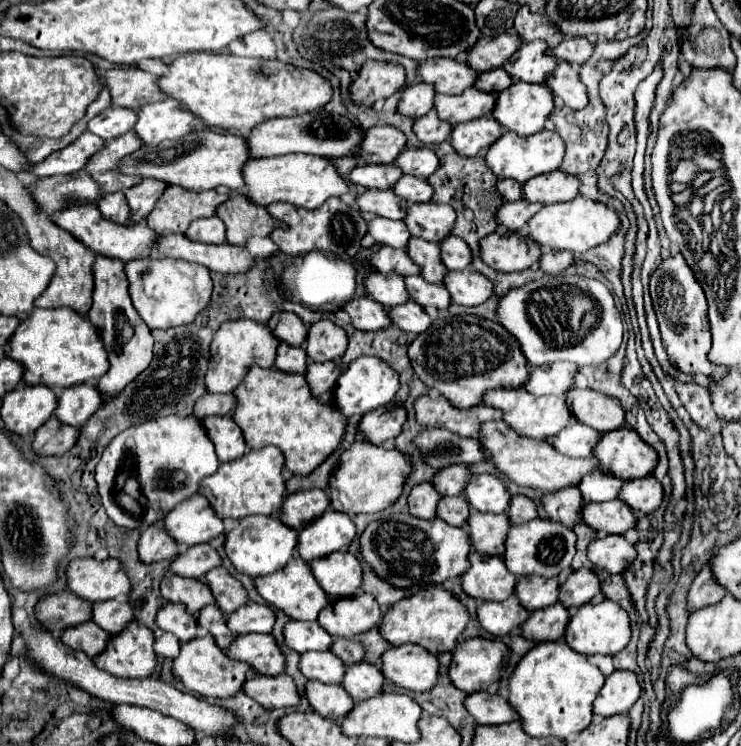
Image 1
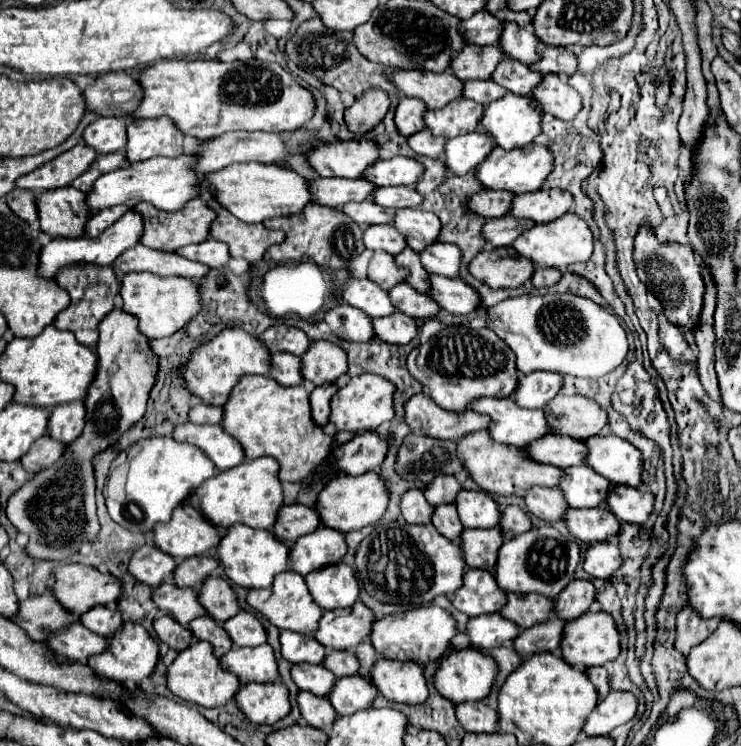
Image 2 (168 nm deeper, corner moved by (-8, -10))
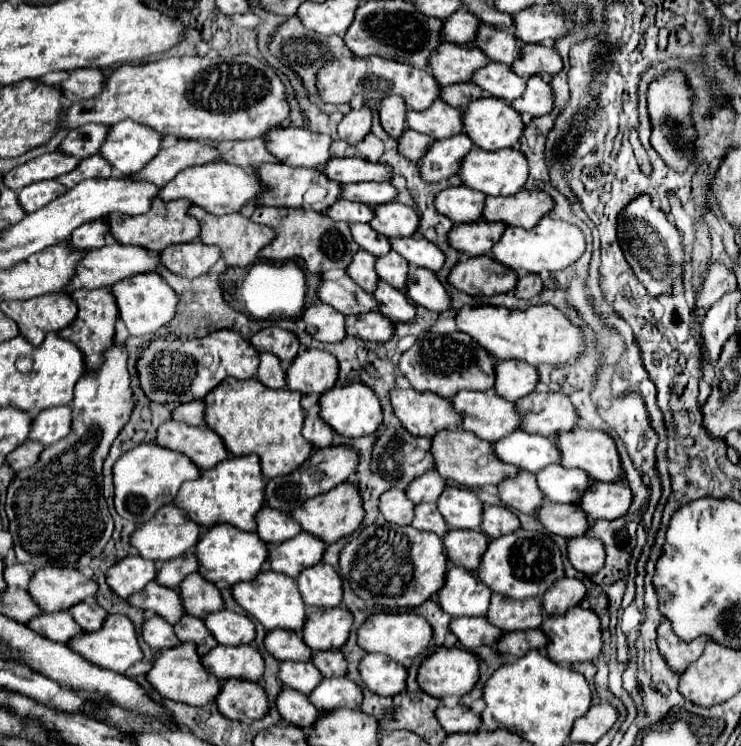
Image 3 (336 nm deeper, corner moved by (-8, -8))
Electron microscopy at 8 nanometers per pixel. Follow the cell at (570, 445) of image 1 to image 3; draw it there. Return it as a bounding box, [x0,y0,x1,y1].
[494,429,560,471]

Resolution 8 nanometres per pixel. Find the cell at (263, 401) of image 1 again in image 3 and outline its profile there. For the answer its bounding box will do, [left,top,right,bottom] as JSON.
[206,377,314,477]

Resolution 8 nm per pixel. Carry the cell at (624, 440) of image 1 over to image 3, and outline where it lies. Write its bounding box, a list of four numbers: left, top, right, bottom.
[556,429,620,481]

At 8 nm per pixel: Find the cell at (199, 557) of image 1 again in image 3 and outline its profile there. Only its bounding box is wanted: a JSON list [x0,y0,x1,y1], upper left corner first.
[156,551,198,589]

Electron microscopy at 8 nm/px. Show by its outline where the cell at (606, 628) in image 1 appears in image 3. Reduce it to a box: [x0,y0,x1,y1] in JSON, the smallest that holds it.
[542,607,602,665]

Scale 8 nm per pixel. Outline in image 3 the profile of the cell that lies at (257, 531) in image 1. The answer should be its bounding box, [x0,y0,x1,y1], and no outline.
[196,523,268,585]

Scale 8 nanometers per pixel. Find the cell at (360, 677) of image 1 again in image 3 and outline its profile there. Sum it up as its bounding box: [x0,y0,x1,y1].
[310,677,362,711]

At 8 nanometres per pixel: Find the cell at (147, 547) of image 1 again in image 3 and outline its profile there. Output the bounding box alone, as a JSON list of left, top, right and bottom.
[108,553,156,599]

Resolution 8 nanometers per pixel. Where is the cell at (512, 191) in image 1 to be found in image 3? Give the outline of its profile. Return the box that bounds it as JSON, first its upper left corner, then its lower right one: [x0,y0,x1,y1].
[434,185,484,223]

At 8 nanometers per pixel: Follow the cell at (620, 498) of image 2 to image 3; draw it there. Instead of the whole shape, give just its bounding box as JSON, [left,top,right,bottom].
[578,481,634,519]

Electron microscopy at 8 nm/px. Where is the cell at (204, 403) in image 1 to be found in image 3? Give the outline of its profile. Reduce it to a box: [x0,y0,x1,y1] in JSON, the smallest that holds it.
[172,401,206,425]

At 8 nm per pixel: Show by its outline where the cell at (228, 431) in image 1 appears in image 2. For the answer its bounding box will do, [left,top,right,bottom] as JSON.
[174,423,244,471]

